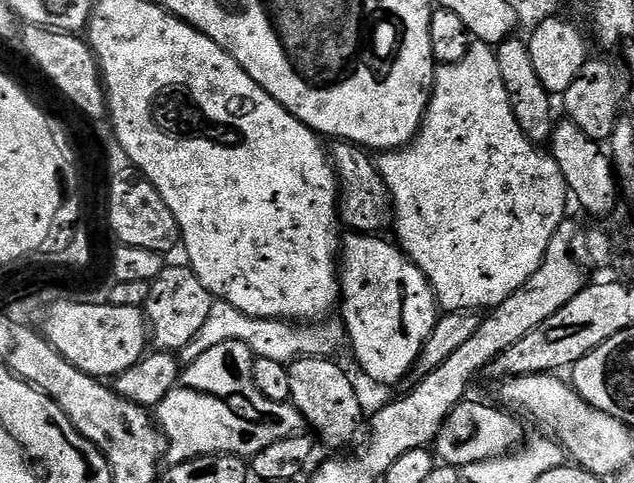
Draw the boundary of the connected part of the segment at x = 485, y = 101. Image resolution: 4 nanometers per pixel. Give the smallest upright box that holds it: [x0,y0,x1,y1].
[377,41,569,312]

